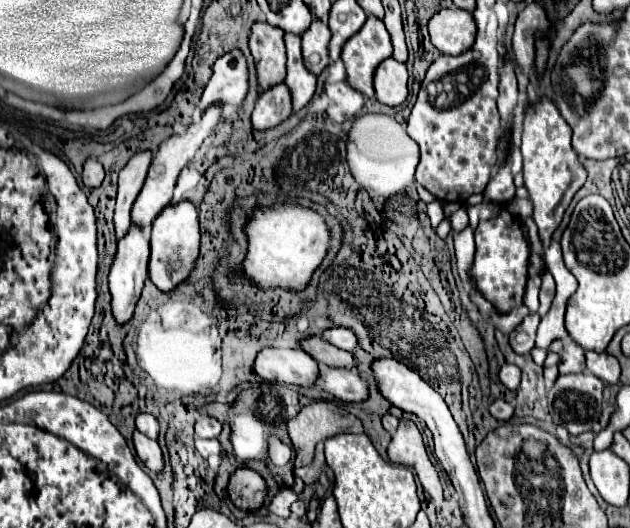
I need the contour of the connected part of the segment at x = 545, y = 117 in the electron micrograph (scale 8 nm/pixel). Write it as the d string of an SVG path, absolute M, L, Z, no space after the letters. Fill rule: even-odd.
M540 97L528 105L520 145L524 157L524 185L534 203L534 221L538 225L538 235L544 243L544 249L550 245L552 233L560 225L562 215L570 205L574 193L586 181L586 171L570 145L570 137L572 129L548 97Z

